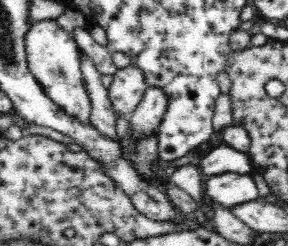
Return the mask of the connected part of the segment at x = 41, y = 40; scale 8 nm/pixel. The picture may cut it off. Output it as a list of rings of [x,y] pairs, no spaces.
[[[46,19],[33,23],[29,31],[24,35],[25,51],[27,54],[27,63],[30,72],[34,78],[41,84],[46,96],[52,99],[52,102],[61,108],[68,116],[77,118],[84,125],[90,124],[91,100],[85,87],[83,74],[80,68],[80,48],[77,42],[74,42],[73,35],[64,31],[56,20]]]

